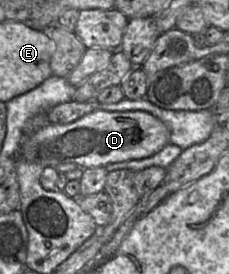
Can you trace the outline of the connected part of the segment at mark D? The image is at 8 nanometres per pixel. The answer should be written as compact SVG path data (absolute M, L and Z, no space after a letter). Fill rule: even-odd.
M101 111L91 113L68 124L50 123L23 136L18 155L43 167L74 163L79 168L94 168L129 160L147 158L170 142L170 131L158 118L143 111Z

